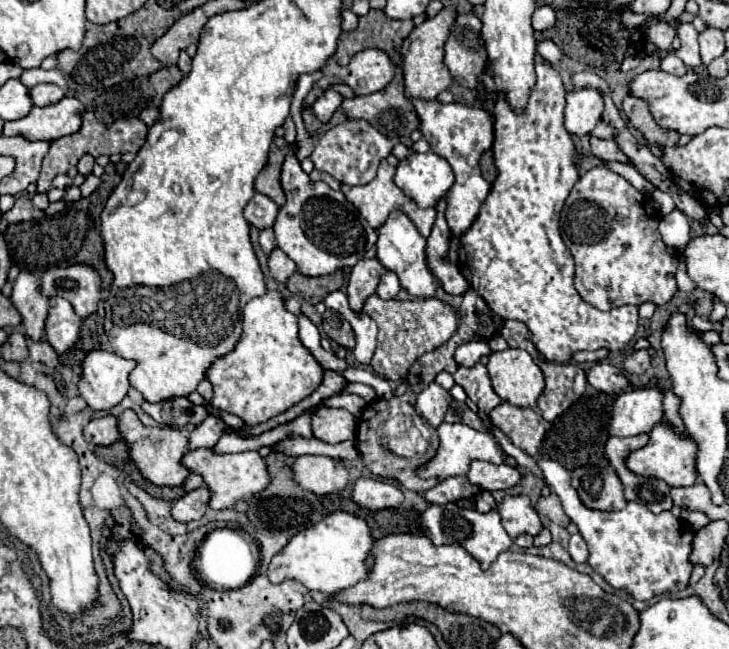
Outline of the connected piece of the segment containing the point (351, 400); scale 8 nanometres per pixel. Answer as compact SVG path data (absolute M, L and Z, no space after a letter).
M339 394L325 400L325 406L333 408L344 408L356 418L360 418L368 404L362 397L356 394L347 394L344 396Z

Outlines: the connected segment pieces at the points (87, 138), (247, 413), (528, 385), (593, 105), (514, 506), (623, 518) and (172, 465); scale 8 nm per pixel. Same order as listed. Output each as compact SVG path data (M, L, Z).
M86 112L82 128L76 134L62 136L62 138L58 138L58 140L52 142L50 152L42 160L42 170L40 170L40 180L38 180L38 192L48 192L52 188L52 180L58 174L68 174L70 178L74 178L78 174L78 168L76 168L78 160L84 154L92 154L94 158L98 158L102 154L112 156L112 154L138 152L142 148L142 144L146 142L146 134L148 134L148 128L146 128L146 124L140 118L122 118L118 122L112 122L110 126L106 126L106 124L98 122L98 118L94 118L92 112Z
M266 292L266 296L252 298L244 306L242 336L236 348L210 366L208 380L214 388L210 404L254 426L310 396L320 386L323 376L324 368L298 338L298 318L284 308L284 296L280 292Z
M526 350L492 352L486 364L494 392L514 406L534 406L544 390L542 370Z
M576 88L566 94L564 126L570 134L584 136L594 130L604 110L602 94L594 88Z
M524 494L518 496L504 496L502 502L496 506L496 512L502 518L502 524L510 538L516 540L518 534L532 534L536 536L542 530L542 522L538 512L532 508L530 498Z
M538 456L536 458L538 468L542 470L544 482L552 488L552 492L558 494L564 512L570 516L570 520L578 526L582 538L588 544L588 564L592 566L594 572L598 572L612 588L616 590L624 590L626 594L630 594L634 600L650 600L652 596L658 594L666 594L666 592L680 592L688 586L688 578L690 572L694 568L694 564L690 562L690 552L692 552L692 542L694 542L694 532L692 528L676 518L672 512L662 512L662 514L652 514L650 510L646 510L646 506L638 504L638 502L628 502L622 510L614 510L614 512L602 512L602 510L590 510L580 498L578 492L570 486L570 472L556 460Z
M126 410L118 418L118 430L130 448L130 458L136 462L144 478L148 478L156 486L182 486L186 482L186 478L190 476L190 470L182 466L182 456L188 450L188 438L178 428L144 426L134 410Z

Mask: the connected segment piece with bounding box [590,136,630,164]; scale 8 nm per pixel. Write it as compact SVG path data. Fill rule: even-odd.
M590 136L590 146L592 146L592 154L600 160L618 160L618 162L624 162L624 164L630 164L628 156L616 146L614 140L600 140L596 136Z

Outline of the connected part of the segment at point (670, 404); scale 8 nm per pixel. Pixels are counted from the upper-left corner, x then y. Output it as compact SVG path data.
M666 390L664 394L666 394L666 398L664 398L664 418L672 422L672 426L674 426L676 432L682 432L684 424L682 424L682 418L678 416L678 404L680 404L680 400L670 390Z

